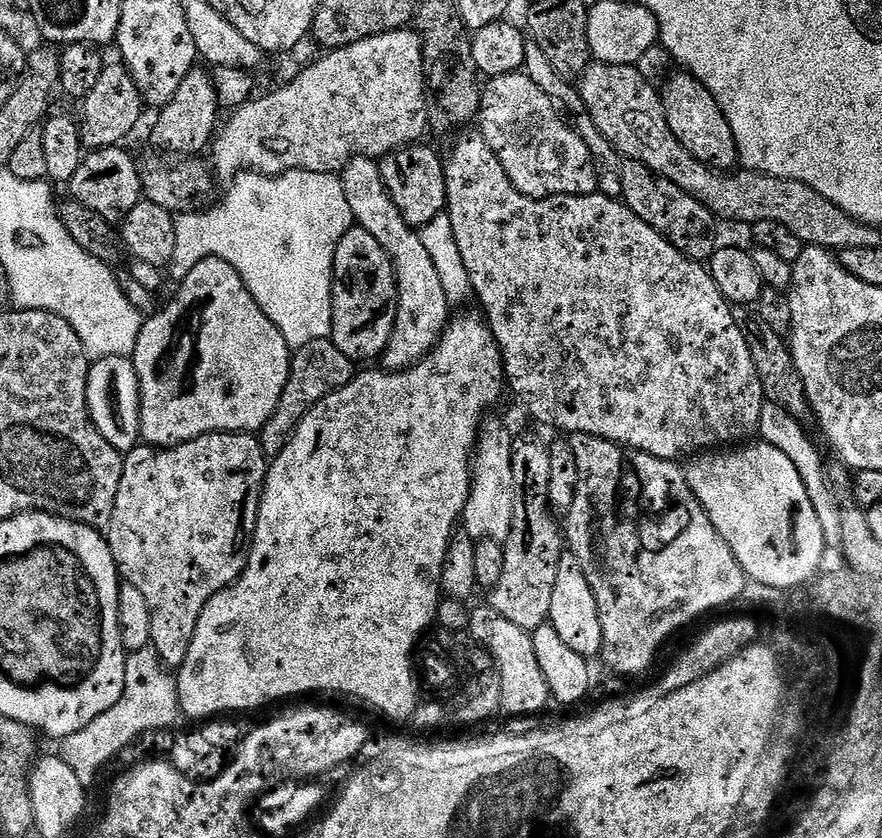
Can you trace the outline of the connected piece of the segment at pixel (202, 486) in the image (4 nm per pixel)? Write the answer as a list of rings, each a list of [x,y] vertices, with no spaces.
[[[211,432],[185,444],[175,444],[173,448],[137,446],[124,456],[124,469],[122,478],[118,482],[118,492],[112,517],[106,529],[106,539],[121,581],[136,587],[142,598],[146,598],[146,606],[150,606],[150,634],[152,635],[150,647],[160,656],[164,668],[179,669],[180,663],[186,658],[186,650],[190,650],[190,638],[194,638],[194,626],[198,626],[198,618],[206,602],[210,602],[210,598],[214,598],[214,594],[218,594],[223,588],[231,588],[236,579],[244,573],[244,566],[248,563],[250,529],[256,524],[260,494],[264,490],[264,479],[268,473],[269,463],[269,457],[265,456],[259,439],[255,435],[238,432]]]

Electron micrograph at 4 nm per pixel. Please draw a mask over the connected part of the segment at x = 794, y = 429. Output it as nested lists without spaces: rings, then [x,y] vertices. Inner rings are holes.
[[[765,401],[765,404],[762,408],[762,417],[759,419],[757,433],[759,439],[763,440],[763,442],[768,443],[770,446],[774,446],[774,448],[776,448],[777,450],[781,450],[783,454],[789,457],[790,462],[793,462],[794,466],[797,467],[798,474],[801,475],[802,482],[805,483],[806,494],[809,495],[810,502],[813,503],[814,510],[817,511],[818,520],[822,525],[825,547],[827,549],[830,549],[831,551],[839,551],[844,545],[842,542],[842,518],[839,514],[840,508],[839,506],[837,506],[837,503],[833,501],[833,498],[831,496],[826,496],[826,494],[828,494],[831,489],[828,486],[826,462],[825,460],[822,460],[822,456],[819,450],[810,440],[809,436],[806,434],[801,424],[803,423],[797,417],[792,416],[786,410],[782,410],[782,408],[776,403]],[[820,494],[824,494],[824,496],[826,496],[826,502],[822,502],[822,496],[820,496]],[[822,504],[826,504],[826,516],[824,516],[824,518],[826,518],[828,522],[824,522],[824,518],[822,518]],[[832,534],[836,534],[836,538],[834,538],[834,540],[832,540]]]

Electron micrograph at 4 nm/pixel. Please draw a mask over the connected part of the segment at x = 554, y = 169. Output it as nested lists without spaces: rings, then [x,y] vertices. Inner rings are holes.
[[[523,71],[502,74],[501,76],[493,76],[483,85],[480,94],[480,114],[478,117],[478,130],[486,138],[486,142],[490,146],[490,150],[494,150],[494,154],[498,158],[498,162],[502,162],[502,170],[506,170],[506,178],[510,178],[510,182],[524,196],[529,196],[535,200],[545,200],[547,196],[590,196],[597,191],[598,188],[598,165],[594,159],[593,152],[588,149],[586,142],[582,142],[580,133],[576,131],[571,123],[568,124],[562,117],[556,113],[557,105],[552,97],[538,86],[534,86],[534,82],[530,82],[530,78],[524,75]]]

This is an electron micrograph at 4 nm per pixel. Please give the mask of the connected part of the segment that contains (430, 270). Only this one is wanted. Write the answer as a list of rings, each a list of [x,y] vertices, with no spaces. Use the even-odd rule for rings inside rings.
[[[356,156],[343,168],[339,177],[342,182],[342,190],[346,190],[346,203],[350,205],[353,221],[359,228],[366,230],[366,234],[370,234],[378,242],[378,246],[382,246],[382,250],[386,250],[396,271],[396,317],[390,340],[384,348],[382,363],[389,372],[401,372],[402,369],[410,368],[413,364],[423,360],[435,348],[444,329],[449,327],[450,305],[446,298],[446,290],[442,290],[442,281],[438,279],[438,270],[435,269],[434,262],[431,261],[430,254],[426,251],[426,246],[422,246],[419,231],[411,228],[406,220],[398,214],[398,208],[394,206],[394,202],[382,182],[379,163],[370,156]]]

